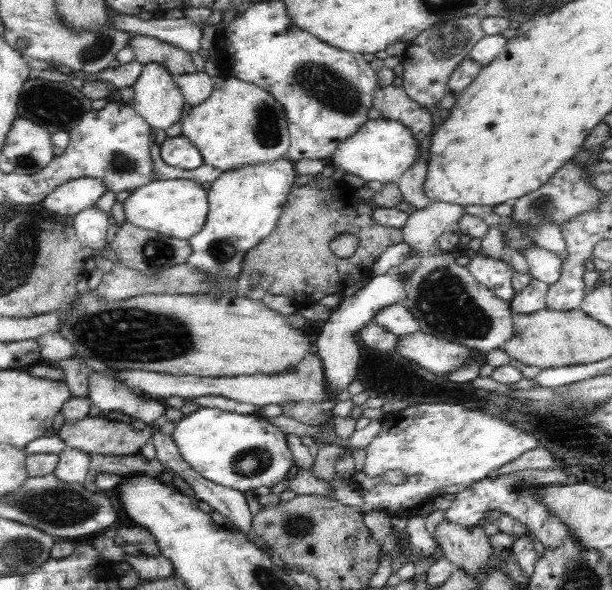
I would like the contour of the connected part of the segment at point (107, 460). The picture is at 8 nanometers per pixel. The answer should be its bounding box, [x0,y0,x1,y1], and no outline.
[89,452,166,478]

